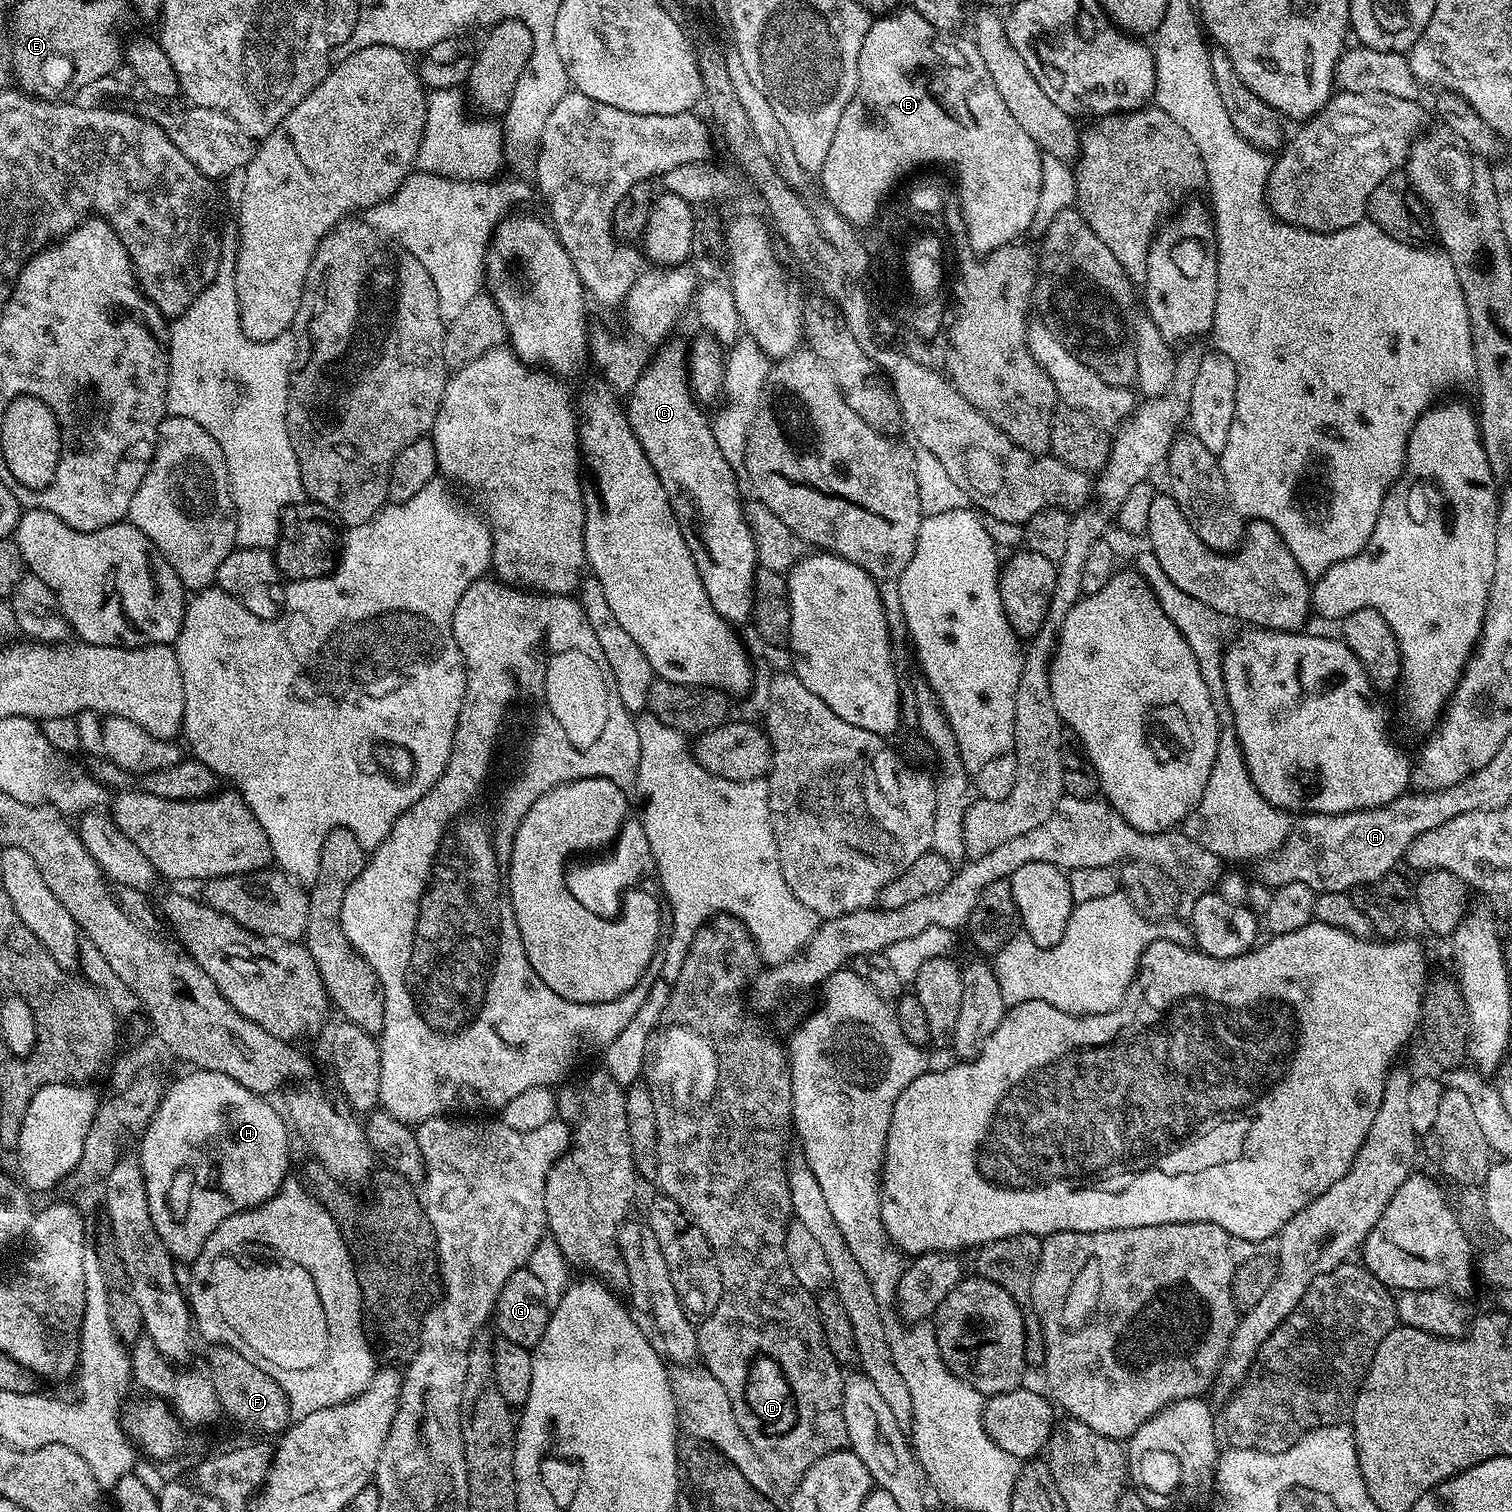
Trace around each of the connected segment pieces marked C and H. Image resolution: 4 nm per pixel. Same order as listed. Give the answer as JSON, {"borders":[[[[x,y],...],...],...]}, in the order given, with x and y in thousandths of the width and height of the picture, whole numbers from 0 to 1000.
{"borders":[[[[440,229],[431,236],[429,243],[415,260],[415,280],[419,284],[419,290],[425,292],[425,298],[435,313],[438,324],[440,324],[470,401],[482,413],[489,414],[497,406],[497,388],[501,375],[500,359],[492,342],[487,312],[478,303],[469,276],[466,276],[466,271],[458,261],[453,232]]],[[[124,708],[122,712],[118,712],[114,717],[112,716],[109,719],[108,726],[102,737],[102,739],[92,752],[93,762],[91,761],[91,767],[97,782],[97,792],[99,795],[99,808],[102,808],[102,813],[104,813],[104,816],[107,819],[110,827],[113,829],[114,834],[132,834],[134,824],[136,824],[136,819],[139,819],[139,816],[142,816],[142,813],[144,813],[144,811],[147,811],[147,808],[149,808],[149,806],[152,806],[158,802],[163,802],[165,799],[169,799],[179,792],[181,792],[181,790],[185,788],[188,781],[191,780],[190,751],[192,752],[192,746],[188,739],[186,736],[185,739],[183,736],[182,731],[177,730],[177,729],[175,726],[171,724],[170,722],[163,721],[163,718],[155,716],[155,713],[149,713],[149,710],[144,710],[144,709]]]]}

